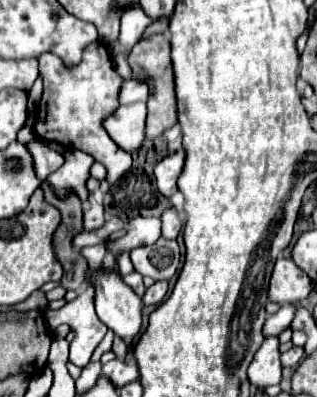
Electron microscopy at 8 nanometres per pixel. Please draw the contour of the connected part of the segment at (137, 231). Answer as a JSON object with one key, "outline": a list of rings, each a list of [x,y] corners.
{"outline":[[[135,218],[131,220],[131,230],[115,240],[115,242],[107,242],[107,248],[119,256],[119,252],[125,250],[133,250],[137,246],[151,246],[161,238],[161,218]]]}

